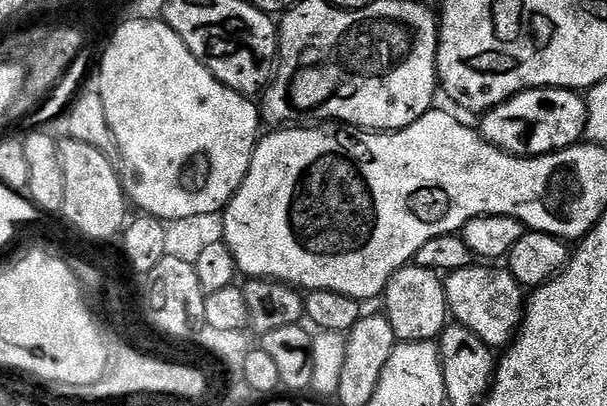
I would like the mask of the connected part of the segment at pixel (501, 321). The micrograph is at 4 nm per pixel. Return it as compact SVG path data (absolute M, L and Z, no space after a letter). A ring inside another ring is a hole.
M473 264L469 268L452 270L446 275L443 287L447 293L447 304L454 321L469 328L485 344L492 348L503 348L512 341L523 320L525 290L506 268L494 270L491 264Z

